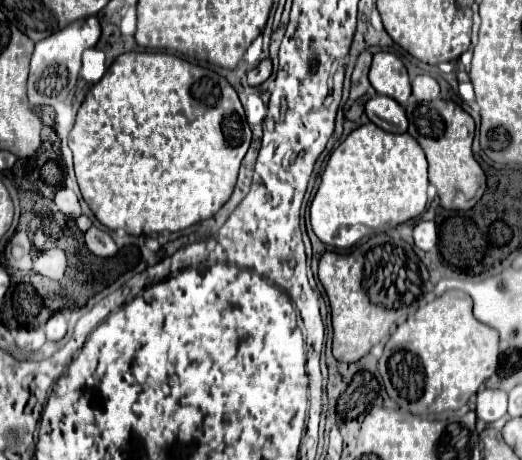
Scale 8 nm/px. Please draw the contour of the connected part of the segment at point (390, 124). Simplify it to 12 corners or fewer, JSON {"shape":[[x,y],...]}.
{"shape":[[375,96],[365,104],[369,120],[385,132],[407,132],[399,102]]}

